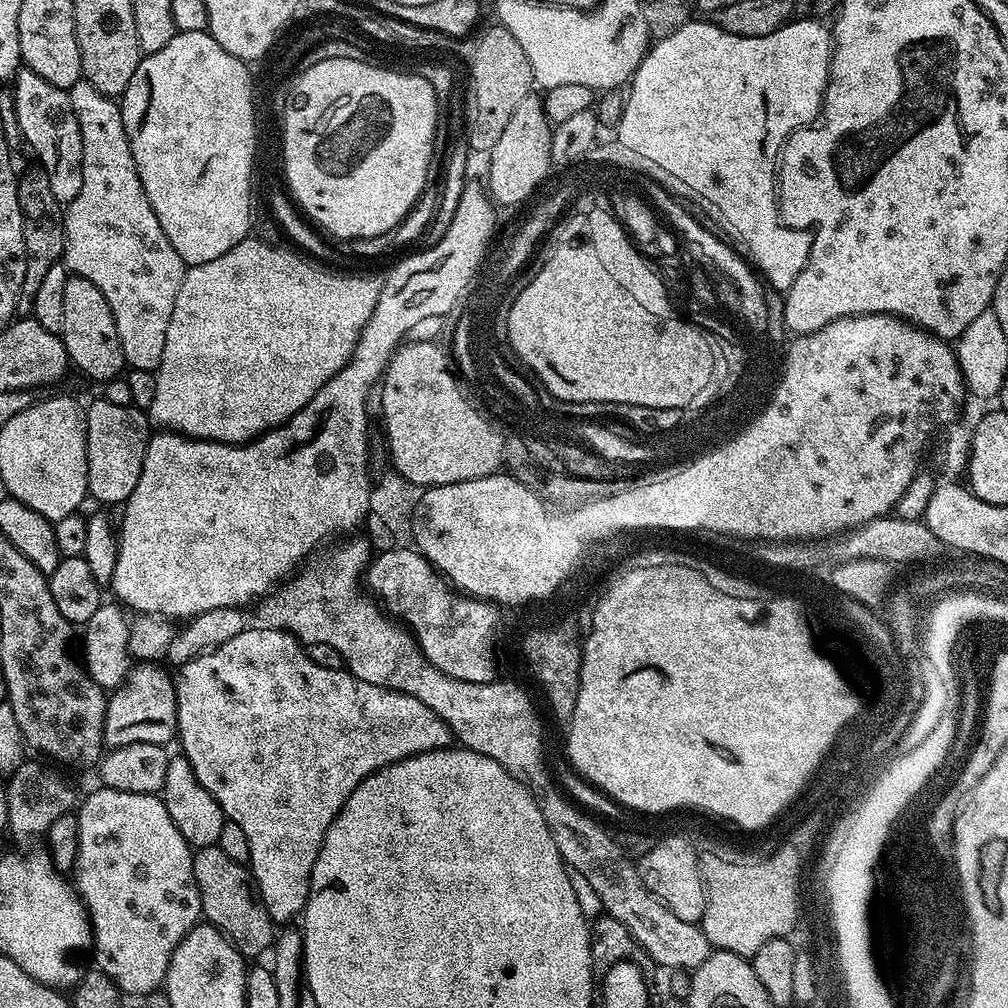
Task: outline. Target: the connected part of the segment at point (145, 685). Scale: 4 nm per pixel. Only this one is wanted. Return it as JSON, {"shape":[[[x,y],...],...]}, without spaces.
{"shape":[[[140,662],[124,677],[124,683],[108,696],[108,709],[104,719],[104,742],[109,749],[130,746],[130,742],[154,742],[165,746],[177,739],[176,734],[176,686],[171,675],[160,669],[156,662]]]}

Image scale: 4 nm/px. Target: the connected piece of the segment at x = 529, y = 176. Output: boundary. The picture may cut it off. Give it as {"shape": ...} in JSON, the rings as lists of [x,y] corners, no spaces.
{"shape":[[[530,94],[518,102],[506,130],[498,142],[494,142],[491,152],[487,153],[486,166],[492,172],[492,188],[500,200],[518,200],[529,189],[537,191],[540,183],[548,176],[548,168],[553,167],[551,146],[553,124],[544,113],[544,102],[539,95]]]}

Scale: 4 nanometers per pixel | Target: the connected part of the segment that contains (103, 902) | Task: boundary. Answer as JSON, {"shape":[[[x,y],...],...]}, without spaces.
{"shape":[[[97,787],[97,792],[92,792],[83,800],[78,808],[78,858],[74,869],[74,887],[80,900],[88,910],[88,919],[92,922],[92,942],[90,952],[96,955],[95,967],[106,973],[110,979],[120,987],[121,993],[144,998],[148,993],[157,991],[163,985],[170,958],[182,942],[182,938],[201,919],[200,898],[198,886],[195,885],[192,873],[192,858],[194,850],[178,834],[178,826],[174,826],[174,818],[170,818],[170,810],[166,810],[163,799],[159,795],[150,794],[126,794],[126,790],[114,790],[113,788]]]}

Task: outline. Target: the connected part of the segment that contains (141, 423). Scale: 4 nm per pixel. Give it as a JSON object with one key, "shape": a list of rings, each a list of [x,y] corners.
{"shape":[[[96,398],[92,405],[87,405],[88,421],[88,494],[100,504],[123,505],[124,501],[134,494],[134,486],[138,486],[138,474],[142,474],[142,462],[146,458],[146,446],[150,435],[150,420],[141,409],[135,406],[114,406],[114,402],[106,402]]]}

